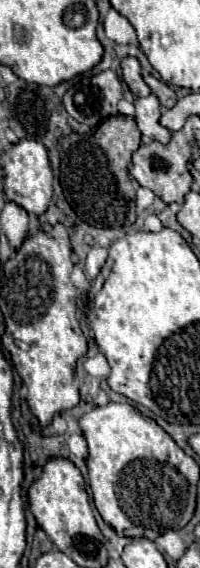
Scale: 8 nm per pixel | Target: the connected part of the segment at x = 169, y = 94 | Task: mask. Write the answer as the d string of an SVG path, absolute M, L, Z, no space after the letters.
M145 74L143 78L145 78L147 86L151 88L151 92L159 98L161 106L165 106L165 108L173 108L173 104L177 102L177 100L175 100L175 92L173 92L173 88L171 88L171 86L167 86L165 82L161 82L161 80L153 78L151 74Z

